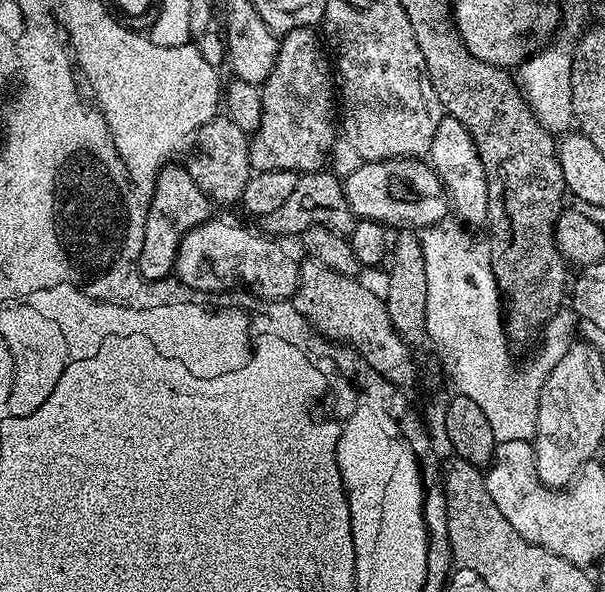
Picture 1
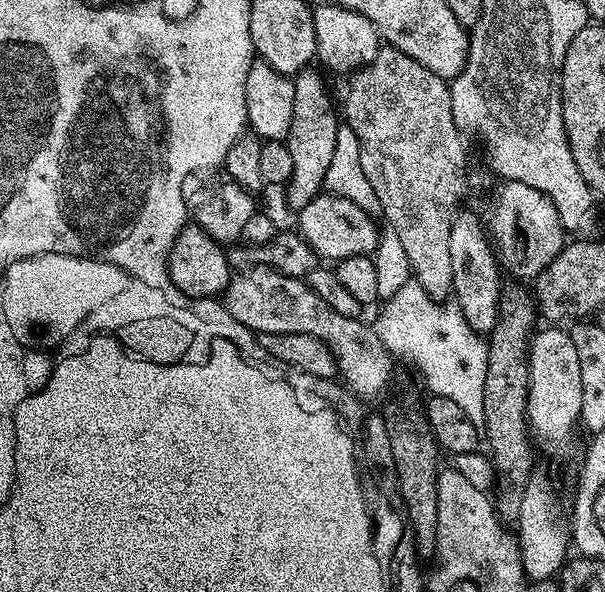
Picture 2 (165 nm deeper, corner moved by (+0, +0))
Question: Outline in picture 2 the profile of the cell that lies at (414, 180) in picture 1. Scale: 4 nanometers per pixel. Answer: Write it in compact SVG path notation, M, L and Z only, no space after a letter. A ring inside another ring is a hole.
M331 194L315 196L306 202L304 208L299 209L298 216L299 235L324 262L337 262L355 256L371 257L376 251L376 245L380 243L382 232L381 229L376 229L376 224L372 221L375 220L373 213L362 210L362 206L350 202L350 198Z

